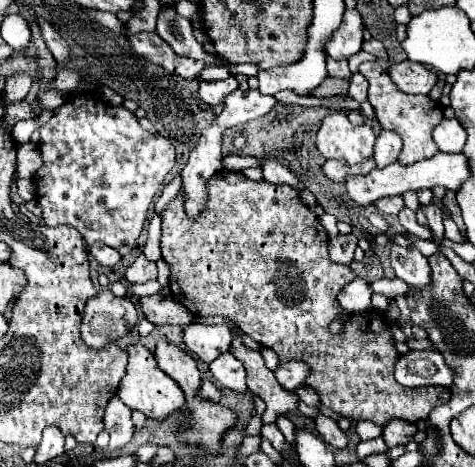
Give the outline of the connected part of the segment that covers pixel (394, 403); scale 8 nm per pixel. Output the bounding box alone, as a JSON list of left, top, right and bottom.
[161,170,449,426]

